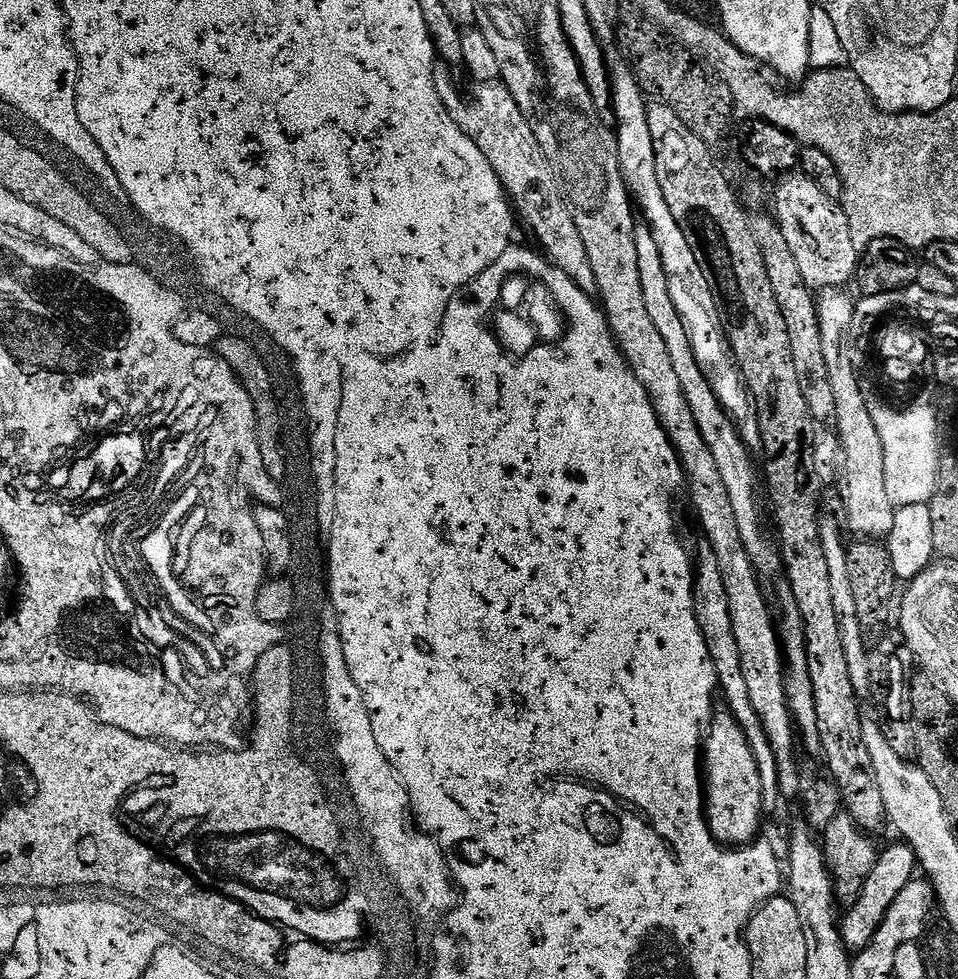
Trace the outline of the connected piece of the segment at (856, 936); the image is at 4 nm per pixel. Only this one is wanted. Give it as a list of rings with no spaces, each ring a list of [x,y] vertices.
[[[895,843],[877,855],[874,870],[870,870],[870,878],[866,878],[862,894],[858,894],[858,902],[854,902],[854,906],[847,909],[840,920],[840,933],[849,953],[861,952],[876,937],[876,931],[882,926],[894,898],[898,898],[898,894],[902,894],[902,890],[906,890],[906,886],[917,875],[918,865],[914,850],[906,843]]]

